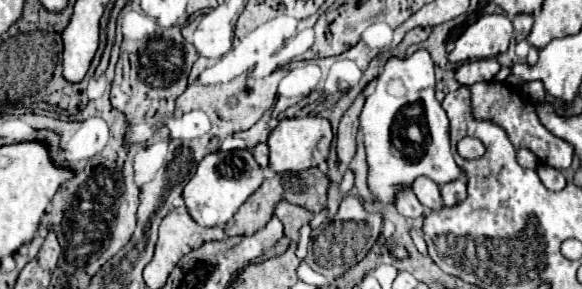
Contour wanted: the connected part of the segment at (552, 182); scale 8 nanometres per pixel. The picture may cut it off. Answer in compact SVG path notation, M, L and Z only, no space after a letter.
M542 164L536 172L538 172L542 184L544 184L548 190L562 190L562 188L566 186L566 178L564 178L562 172L556 170L556 168L550 168L550 166L544 166L544 164Z

